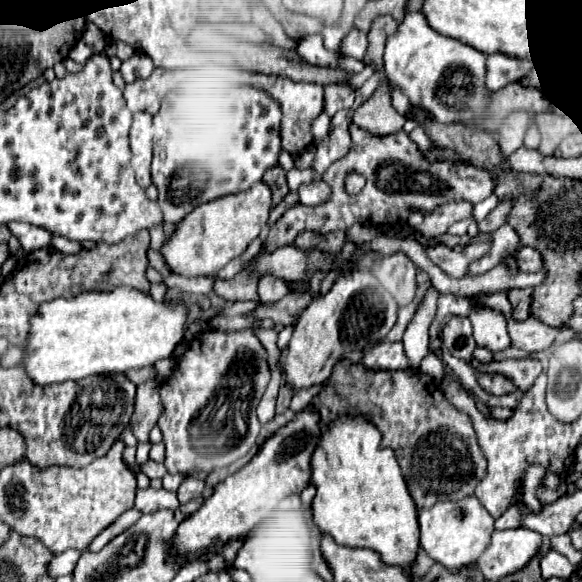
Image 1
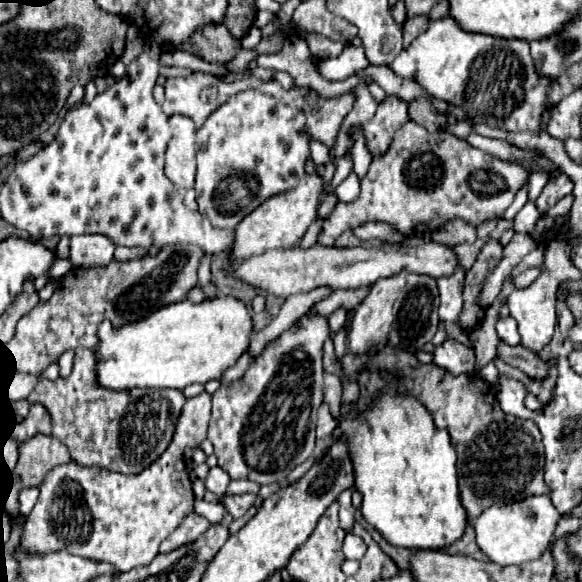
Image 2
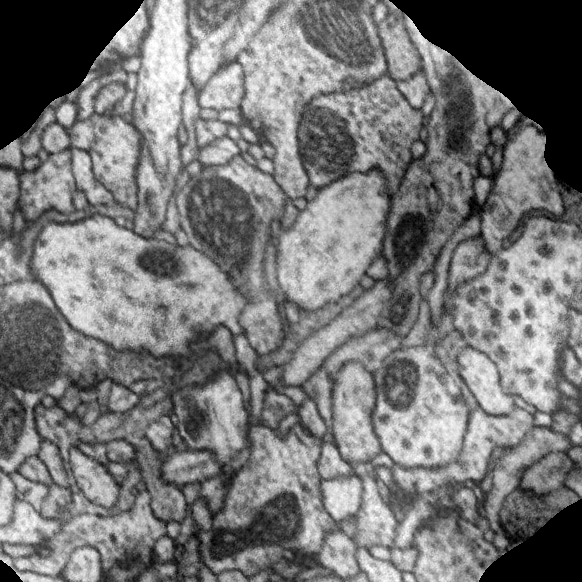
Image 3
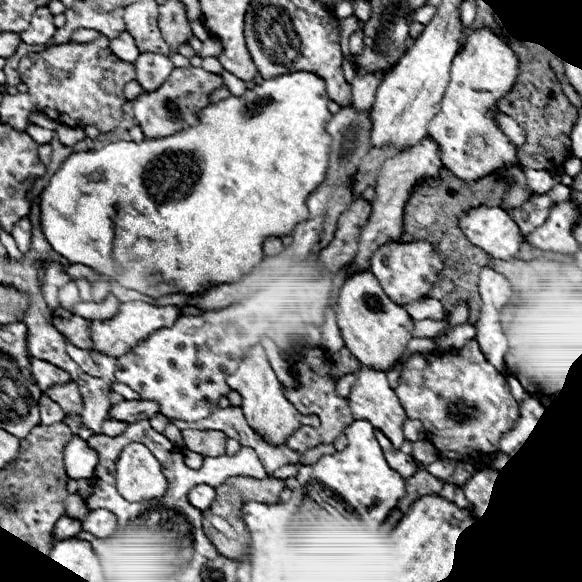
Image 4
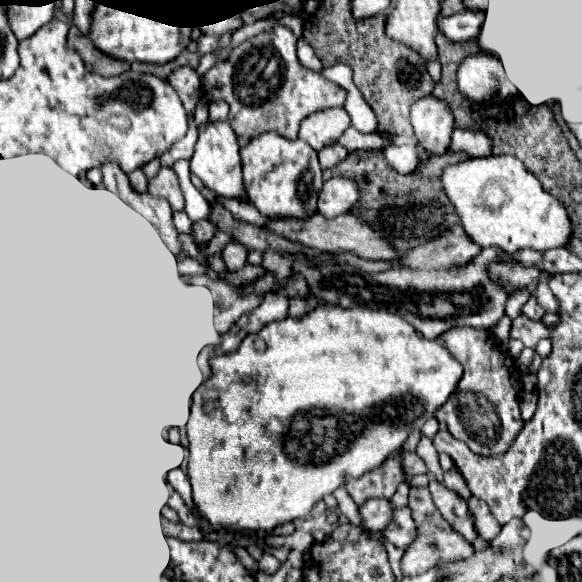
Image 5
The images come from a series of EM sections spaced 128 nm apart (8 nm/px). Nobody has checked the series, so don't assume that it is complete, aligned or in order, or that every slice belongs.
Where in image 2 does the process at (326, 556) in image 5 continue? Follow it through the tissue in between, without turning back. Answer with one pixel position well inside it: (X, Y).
(318, 563)

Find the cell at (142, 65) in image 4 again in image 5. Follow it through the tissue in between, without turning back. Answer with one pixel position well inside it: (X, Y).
(374, 513)

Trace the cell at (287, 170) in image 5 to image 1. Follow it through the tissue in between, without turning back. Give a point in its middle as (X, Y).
(214, 234)

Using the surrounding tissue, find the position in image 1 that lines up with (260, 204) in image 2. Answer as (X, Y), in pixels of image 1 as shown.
(217, 194)

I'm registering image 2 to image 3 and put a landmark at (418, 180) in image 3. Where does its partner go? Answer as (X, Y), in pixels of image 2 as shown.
(98, 334)

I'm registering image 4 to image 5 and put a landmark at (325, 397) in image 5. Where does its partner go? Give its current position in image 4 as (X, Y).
(219, 186)

